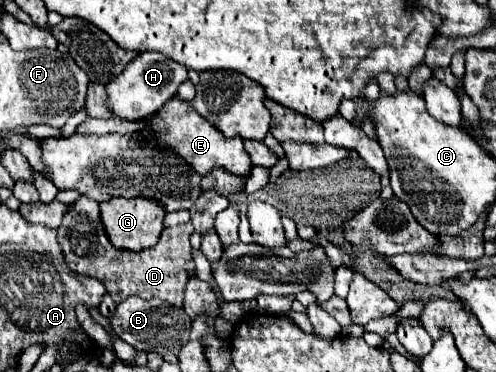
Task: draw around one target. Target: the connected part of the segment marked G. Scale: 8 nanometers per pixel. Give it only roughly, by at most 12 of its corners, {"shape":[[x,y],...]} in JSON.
{"shape":[[156,199],[100,203],[114,247],[158,243],[166,209]]}

